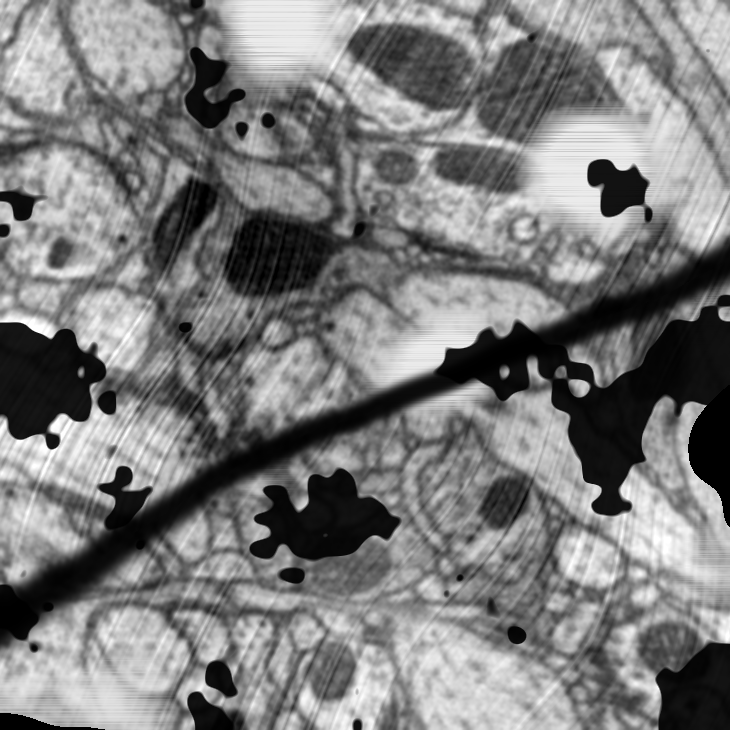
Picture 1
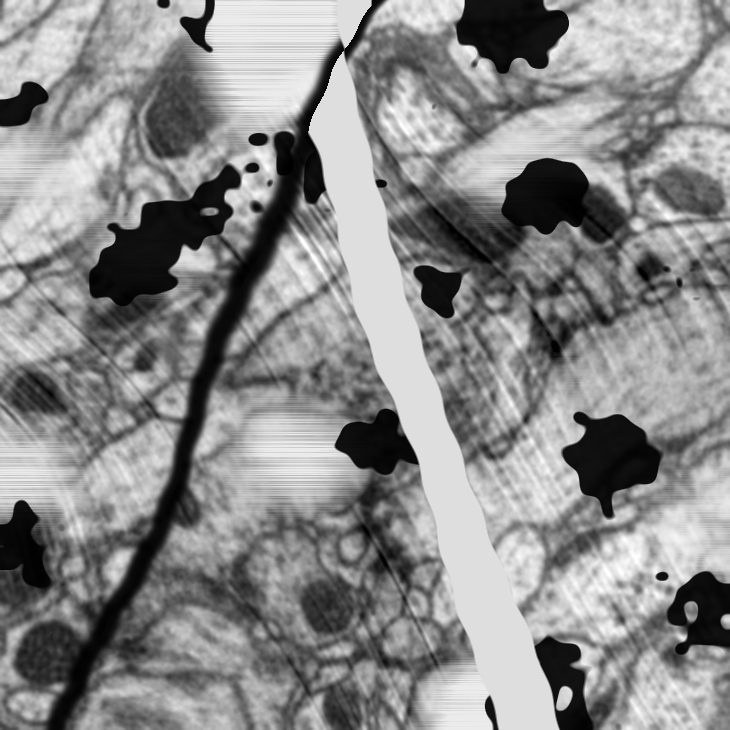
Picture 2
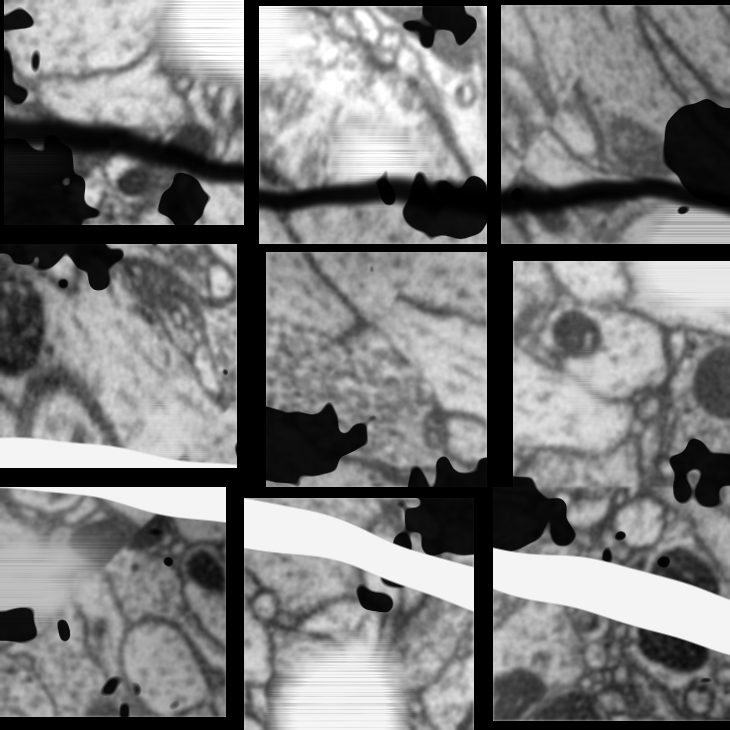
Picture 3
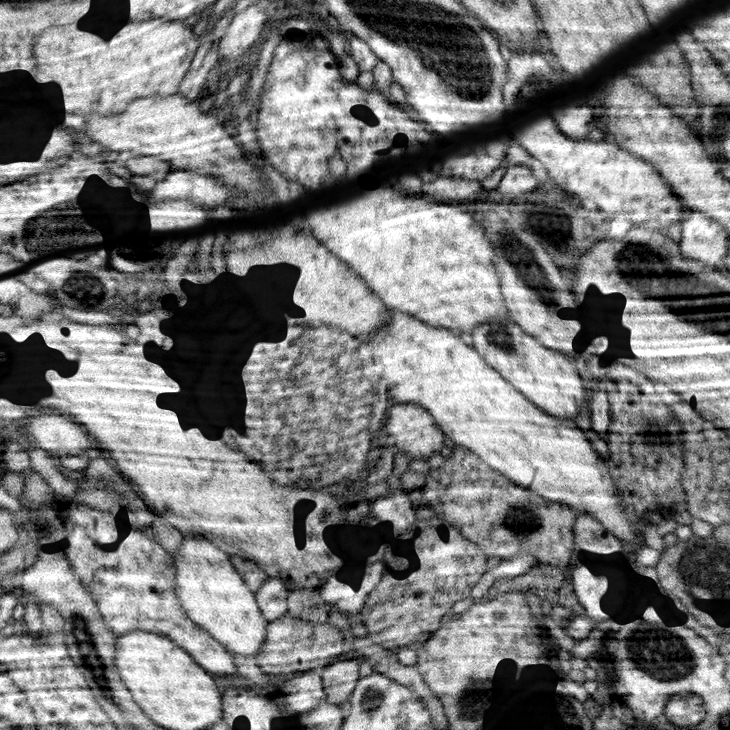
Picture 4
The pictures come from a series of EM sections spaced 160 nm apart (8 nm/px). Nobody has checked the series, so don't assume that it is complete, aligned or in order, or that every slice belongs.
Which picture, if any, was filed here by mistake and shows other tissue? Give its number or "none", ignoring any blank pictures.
none

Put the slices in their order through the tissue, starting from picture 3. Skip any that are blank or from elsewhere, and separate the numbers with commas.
3, 4, 2, 1

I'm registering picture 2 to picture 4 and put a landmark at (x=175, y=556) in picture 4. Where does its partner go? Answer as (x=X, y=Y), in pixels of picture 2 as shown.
(x=543, y=560)

